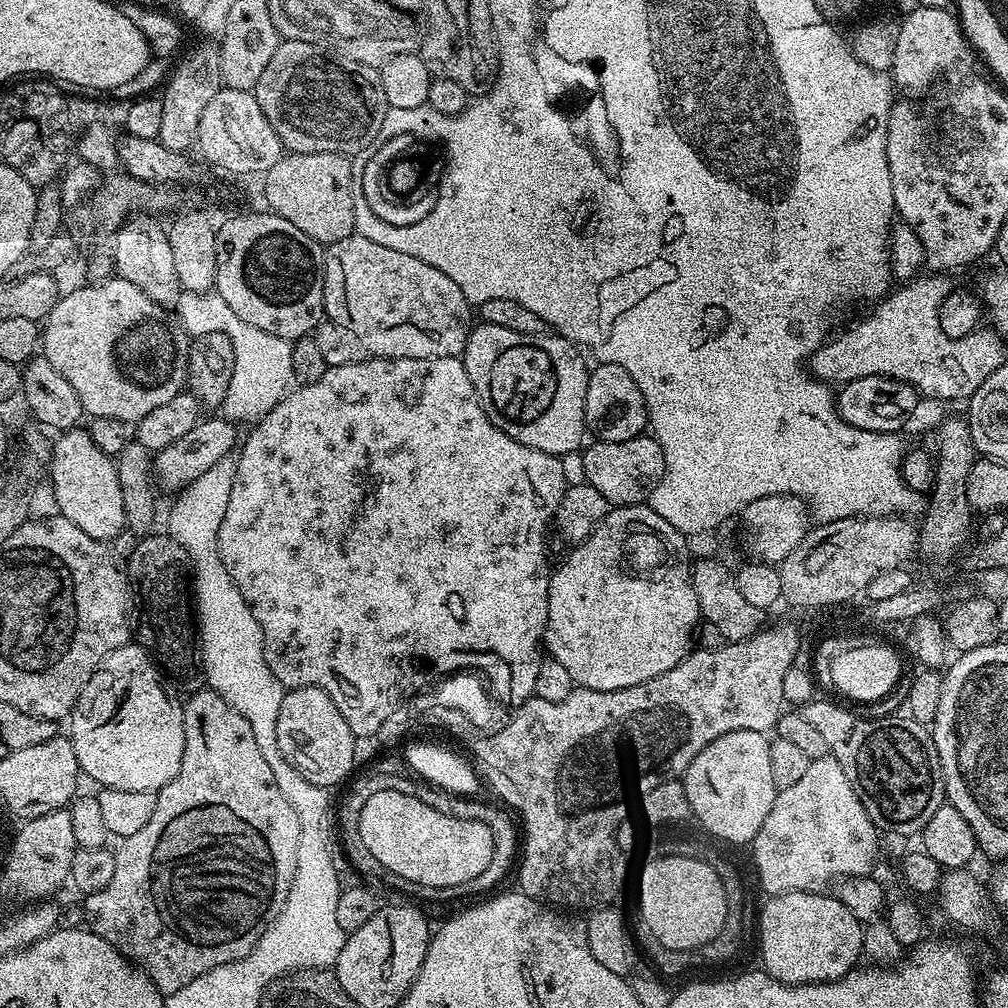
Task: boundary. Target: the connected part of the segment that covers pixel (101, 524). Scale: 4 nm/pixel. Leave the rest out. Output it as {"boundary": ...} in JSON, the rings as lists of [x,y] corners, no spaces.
{"boundary":[[[87,427],[69,428],[61,431],[57,436],[60,437],[51,441],[52,463],[50,465],[52,496],[56,499],[57,510],[60,511],[57,513],[63,519],[74,522],[74,526],[78,526],[78,530],[90,534],[90,538],[112,542],[112,539],[120,531],[125,531],[126,528],[124,520],[124,497],[126,493],[124,487],[120,485],[121,469],[112,465],[115,464],[113,457],[108,456],[102,450],[98,450],[98,446],[94,446],[94,438],[90,438]]]}

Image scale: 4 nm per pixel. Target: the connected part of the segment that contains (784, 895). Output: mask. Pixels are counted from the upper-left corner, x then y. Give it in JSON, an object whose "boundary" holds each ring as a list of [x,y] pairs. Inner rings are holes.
{"boundary":[[[777,892],[767,897],[760,912],[760,960],[763,971],[784,983],[815,983],[836,979],[851,971],[861,959],[864,947],[862,921],[854,918],[839,895],[819,892]]]}

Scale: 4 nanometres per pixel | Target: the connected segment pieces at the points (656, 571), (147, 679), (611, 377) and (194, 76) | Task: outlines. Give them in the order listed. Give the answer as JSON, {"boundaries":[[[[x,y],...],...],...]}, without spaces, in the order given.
{"boundaries":[[[[647,503],[616,506],[586,540],[573,547],[576,549],[568,556],[568,569],[551,573],[544,644],[547,655],[562,662],[570,673],[573,685],[590,690],[622,690],[658,678],[658,674],[666,674],[666,670],[684,661],[701,619],[692,585],[694,560],[688,557],[688,540]]],[[[139,643],[123,644],[108,655],[96,673],[86,682],[82,694],[72,709],[70,739],[74,754],[85,777],[97,780],[100,788],[114,790],[146,790],[157,793],[176,777],[182,764],[184,749],[184,713],[179,703],[172,701],[170,693],[160,681],[161,669]]],[[[597,363],[595,367],[588,374],[584,415],[585,425],[591,431],[592,428],[596,431],[595,439],[606,442],[626,442],[635,436],[645,435],[650,417],[642,390],[638,390],[638,382],[634,382],[634,378],[630,378],[626,369],[617,364]]],[[[196,44],[188,53],[179,57],[180,65],[172,72],[164,92],[160,96],[162,102],[162,130],[158,137],[160,144],[171,152],[187,153],[196,142],[198,118],[202,118],[202,110],[206,110],[206,102],[214,98],[222,87],[220,79],[220,45]]]]}

